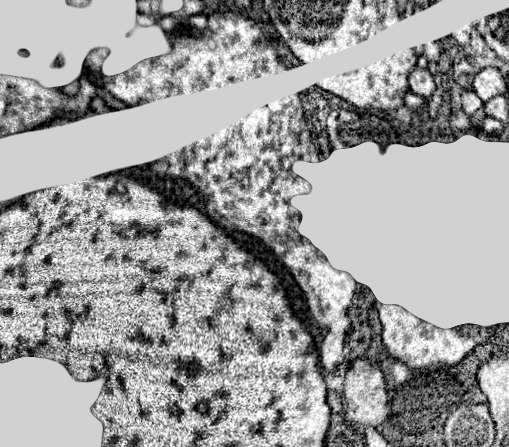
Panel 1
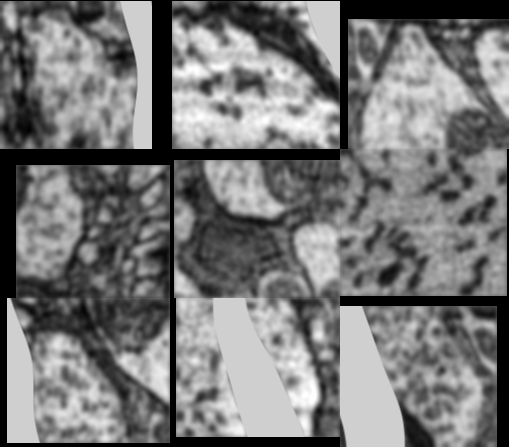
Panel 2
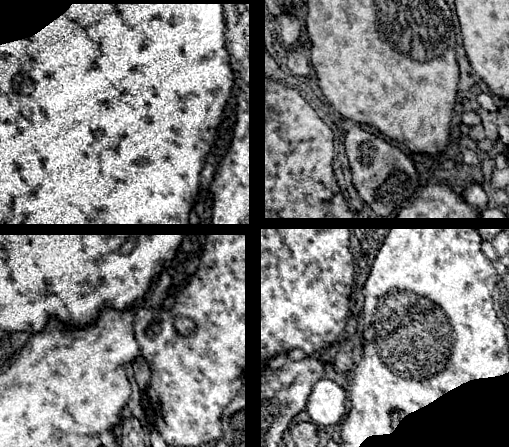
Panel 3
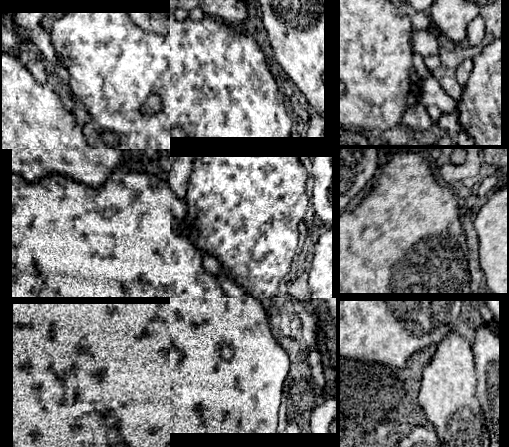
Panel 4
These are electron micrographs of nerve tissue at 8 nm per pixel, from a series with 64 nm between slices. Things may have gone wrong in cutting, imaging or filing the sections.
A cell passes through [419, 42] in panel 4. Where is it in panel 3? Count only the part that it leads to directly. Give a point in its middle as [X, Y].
[499, 244]

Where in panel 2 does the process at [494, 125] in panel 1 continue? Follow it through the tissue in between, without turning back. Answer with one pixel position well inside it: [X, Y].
[142, 288]

